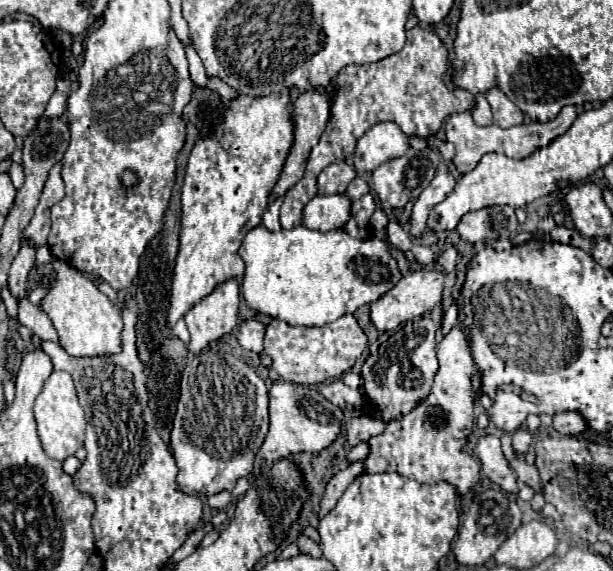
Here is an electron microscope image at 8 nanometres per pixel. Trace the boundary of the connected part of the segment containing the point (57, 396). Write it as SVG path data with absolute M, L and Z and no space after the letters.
M54 371L46 379L44 389L40 391L40 395L34 403L34 417L38 423L38 437L42 441L42 449L46 451L48 457L64 461L66 457L74 455L78 447L82 447L86 419L84 419L84 411L78 403L72 375L68 371Z

